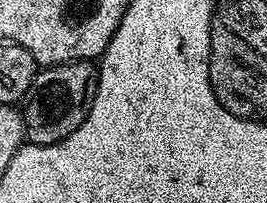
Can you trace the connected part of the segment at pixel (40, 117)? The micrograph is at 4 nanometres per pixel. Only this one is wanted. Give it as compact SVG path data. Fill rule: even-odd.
M90 60L63 62L61 66L47 66L39 69L38 74L32 80L32 88L26 93L24 105L21 107L22 122L26 125L25 141L35 146L47 146L56 144L67 138L72 132L76 132L76 128L84 124L92 108L92 100L96 96L97 87L98 66Z

